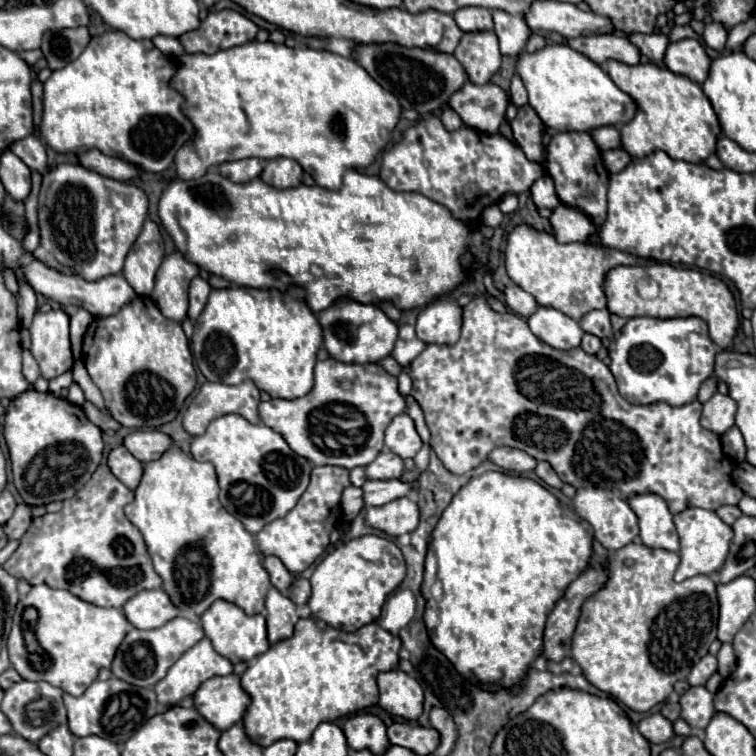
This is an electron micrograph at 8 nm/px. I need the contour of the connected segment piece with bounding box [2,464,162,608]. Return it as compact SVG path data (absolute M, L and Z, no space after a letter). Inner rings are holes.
M100 464L98 470L92 474L92 478L86 482L86 486L82 486L82 490L74 494L74 498L68 498L60 512L44 514L32 520L32 526L20 540L20 546L4 562L2 568L14 578L24 578L32 586L48 584L52 588L70 590L74 596L96 606L122 608L126 600L130 600L140 590L162 586L162 578L158 578L158 572L150 562L150 554L146 550L142 532L124 516L124 506L132 500L134 500L134 492L126 488L108 470L106 464Z

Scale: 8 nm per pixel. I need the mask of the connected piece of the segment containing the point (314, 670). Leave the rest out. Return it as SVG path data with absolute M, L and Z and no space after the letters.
M300 618L294 626L294 636L272 644L264 654L254 658L242 676L242 688L250 694L250 706L244 714L244 730L260 746L270 746L276 740L290 738L294 742L308 742L310 734L322 722L334 722L352 716L378 702L376 676L398 668L398 652L402 642L398 636L384 630L378 622L362 626L358 632L340 632L322 626L316 618Z

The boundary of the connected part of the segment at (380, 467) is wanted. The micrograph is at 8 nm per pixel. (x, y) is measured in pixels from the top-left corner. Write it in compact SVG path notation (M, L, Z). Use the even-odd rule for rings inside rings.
M382 450L378 458L366 466L366 476L370 480L392 480L400 478L402 474L404 474L404 460L390 450Z

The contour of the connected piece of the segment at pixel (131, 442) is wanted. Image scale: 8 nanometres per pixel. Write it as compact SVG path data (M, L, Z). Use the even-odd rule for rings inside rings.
M136 430L124 436L124 446L140 462L150 462L160 458L162 452L172 446L172 440L158 430Z

